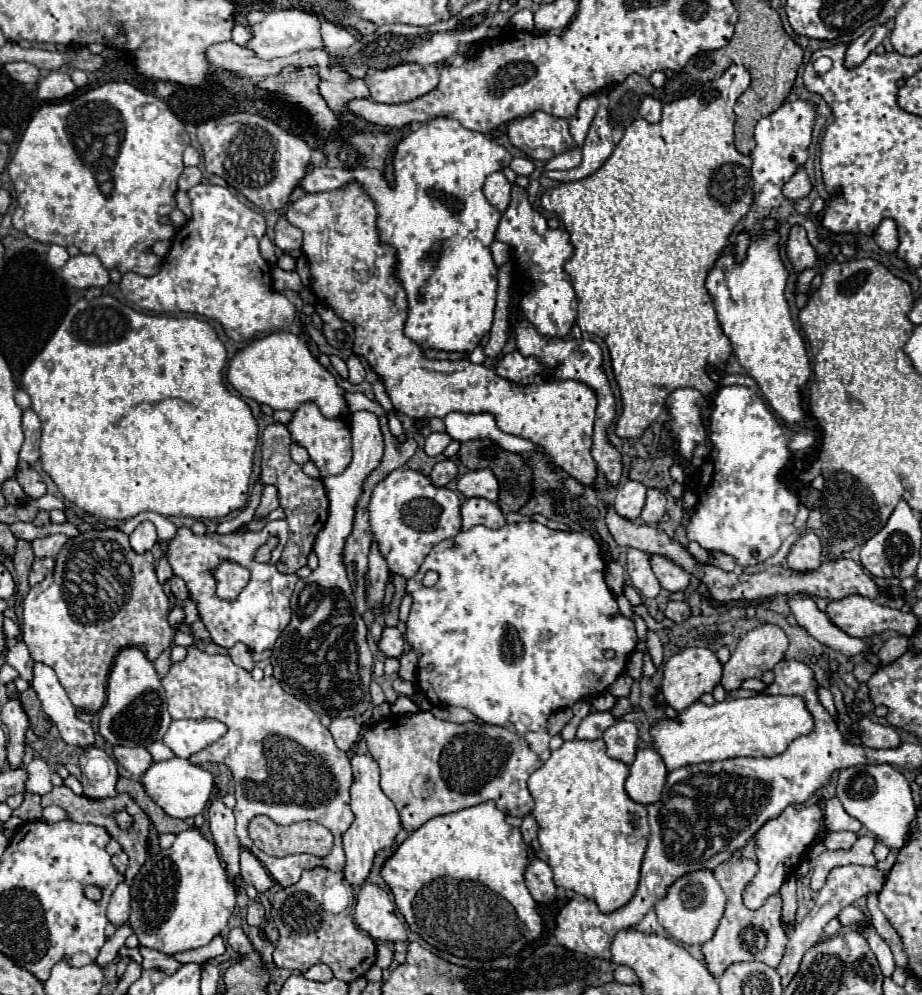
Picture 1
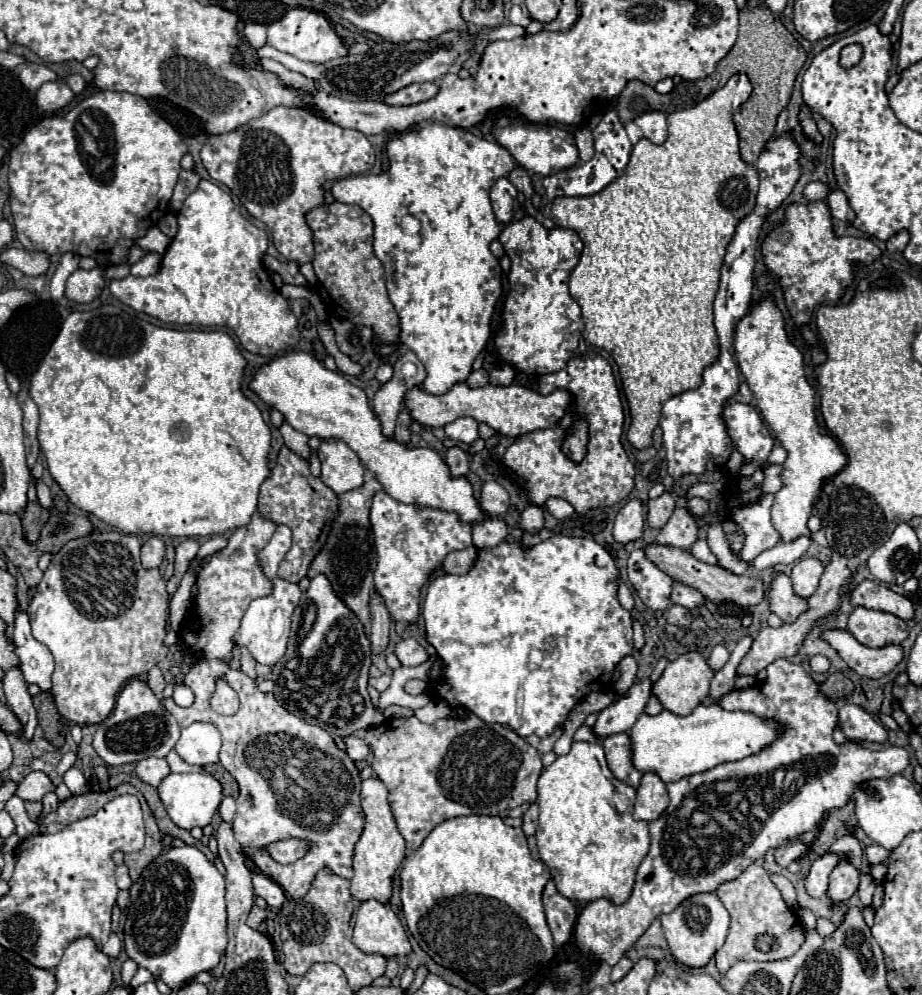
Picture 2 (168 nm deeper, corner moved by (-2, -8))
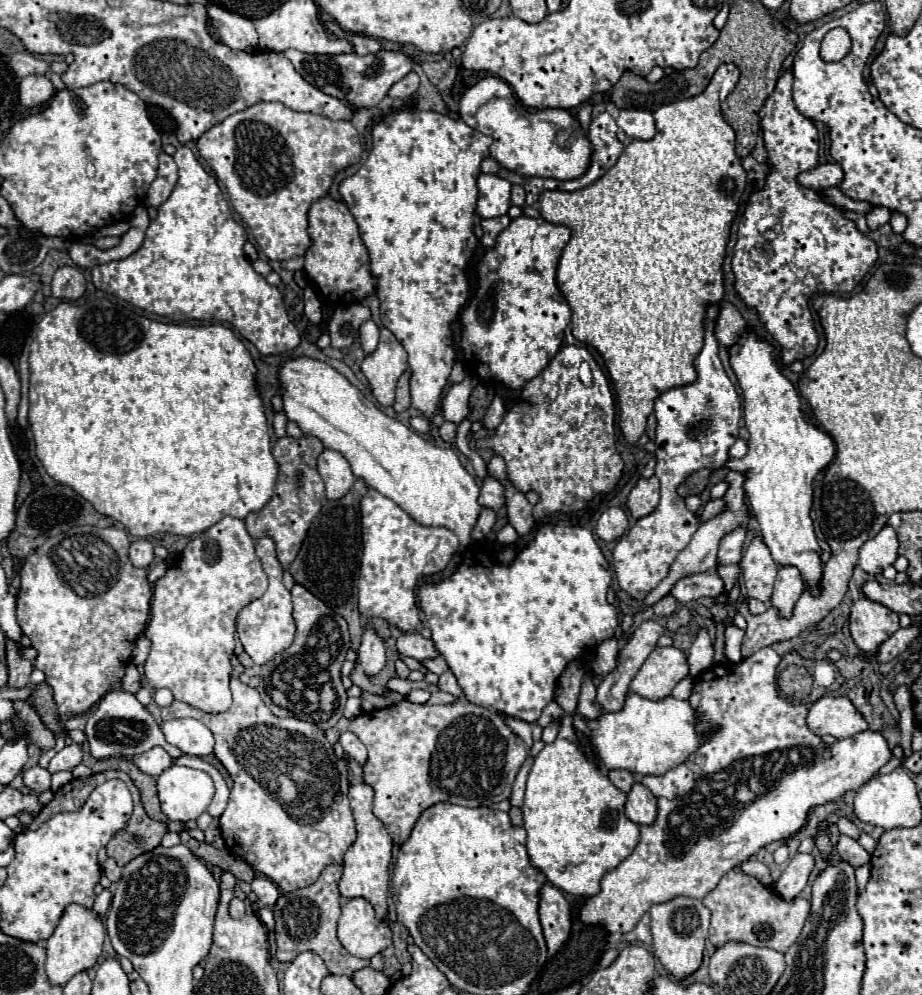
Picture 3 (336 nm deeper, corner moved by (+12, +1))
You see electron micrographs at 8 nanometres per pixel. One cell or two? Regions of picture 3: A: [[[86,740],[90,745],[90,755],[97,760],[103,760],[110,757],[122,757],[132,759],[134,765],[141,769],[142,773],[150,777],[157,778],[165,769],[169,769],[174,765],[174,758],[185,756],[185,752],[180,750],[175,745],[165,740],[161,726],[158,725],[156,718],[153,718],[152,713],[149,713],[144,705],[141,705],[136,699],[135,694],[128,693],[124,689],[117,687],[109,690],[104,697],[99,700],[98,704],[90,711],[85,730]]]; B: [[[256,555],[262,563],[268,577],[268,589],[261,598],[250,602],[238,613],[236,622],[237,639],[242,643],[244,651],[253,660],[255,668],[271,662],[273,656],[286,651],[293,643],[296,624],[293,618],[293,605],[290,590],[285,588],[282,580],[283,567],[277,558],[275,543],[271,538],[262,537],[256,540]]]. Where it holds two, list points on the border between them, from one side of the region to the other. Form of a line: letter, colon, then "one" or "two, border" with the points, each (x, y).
A: two, border (174, 757), (164, 748), (156, 745), (131, 758)
B: one

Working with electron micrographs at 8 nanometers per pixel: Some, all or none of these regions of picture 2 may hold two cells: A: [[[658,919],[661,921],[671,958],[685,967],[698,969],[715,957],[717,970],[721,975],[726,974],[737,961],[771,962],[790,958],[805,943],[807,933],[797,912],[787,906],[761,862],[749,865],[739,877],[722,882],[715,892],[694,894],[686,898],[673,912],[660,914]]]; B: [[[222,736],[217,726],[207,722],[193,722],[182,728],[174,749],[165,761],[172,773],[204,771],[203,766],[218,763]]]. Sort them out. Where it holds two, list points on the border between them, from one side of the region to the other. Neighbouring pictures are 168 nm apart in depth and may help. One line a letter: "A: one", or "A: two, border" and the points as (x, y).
A: two, border (713, 893), (722, 903), (729, 917), (726, 937), (714, 956)
B: two, border (174, 749), (187, 763), (202, 767)

